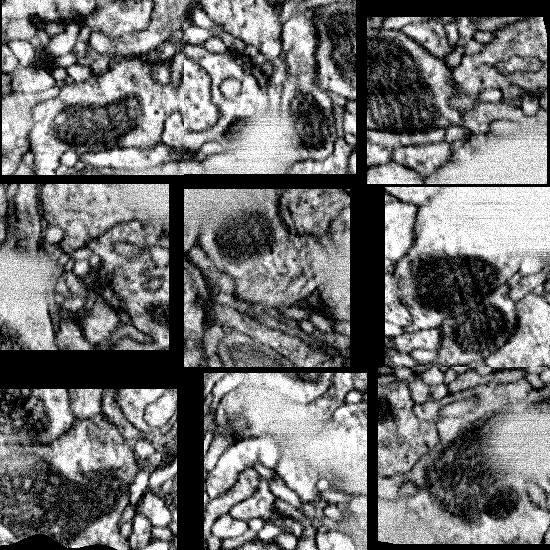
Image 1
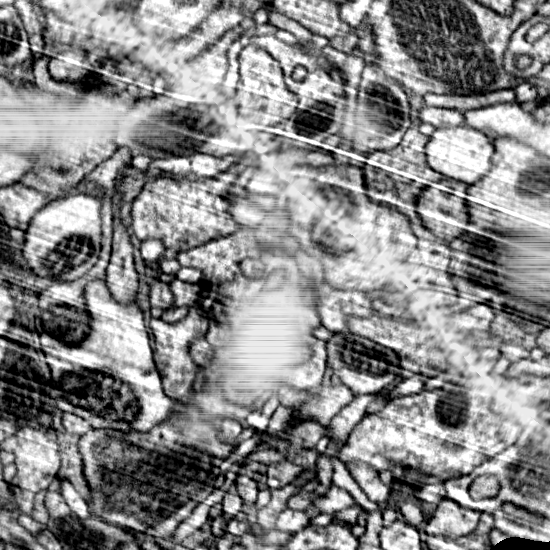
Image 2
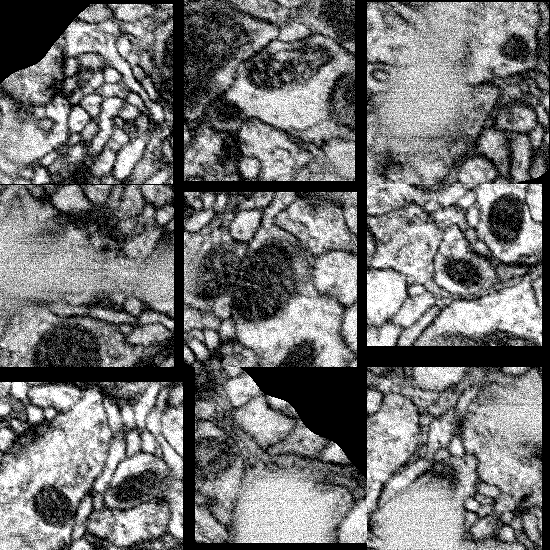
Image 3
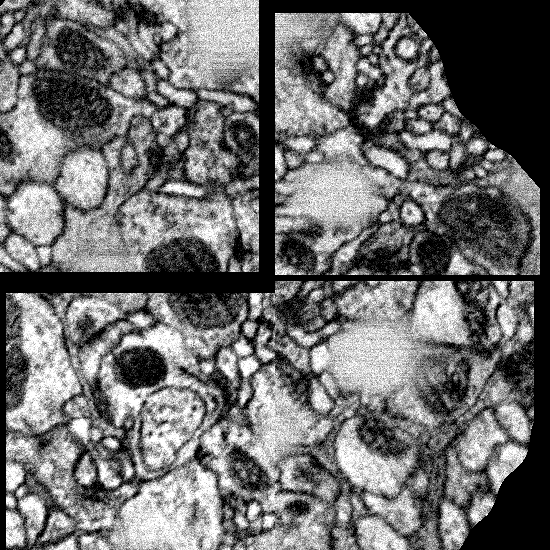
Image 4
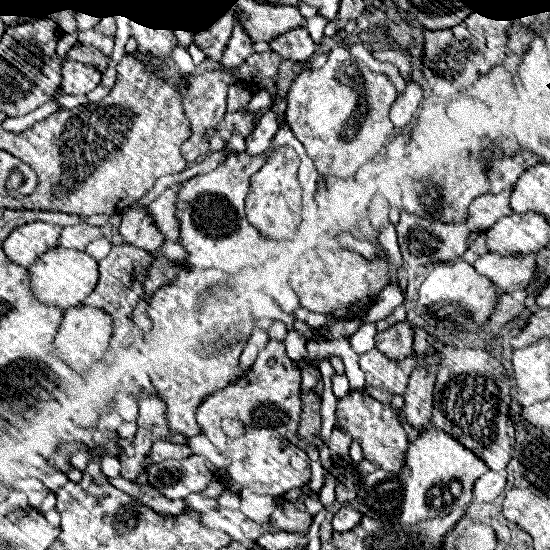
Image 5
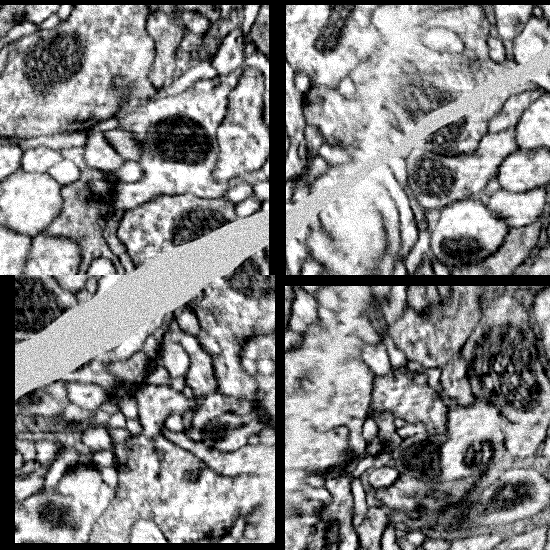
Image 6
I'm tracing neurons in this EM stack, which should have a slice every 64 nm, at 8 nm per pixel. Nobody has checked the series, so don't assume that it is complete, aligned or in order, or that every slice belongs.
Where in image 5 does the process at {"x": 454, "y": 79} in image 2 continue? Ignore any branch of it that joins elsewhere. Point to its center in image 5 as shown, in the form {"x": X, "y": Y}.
{"x": 97, "y": 159}

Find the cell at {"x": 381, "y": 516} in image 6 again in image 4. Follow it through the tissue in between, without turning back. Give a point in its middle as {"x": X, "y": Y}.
{"x": 438, "y": 159}

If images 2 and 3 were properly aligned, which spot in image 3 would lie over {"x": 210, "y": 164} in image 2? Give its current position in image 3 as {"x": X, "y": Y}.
{"x": 387, "y": 494}

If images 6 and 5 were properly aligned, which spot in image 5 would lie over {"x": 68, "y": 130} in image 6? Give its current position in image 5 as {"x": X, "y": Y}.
{"x": 101, "y": 208}

